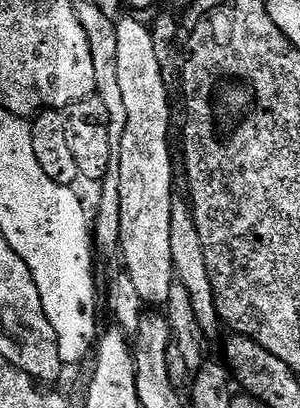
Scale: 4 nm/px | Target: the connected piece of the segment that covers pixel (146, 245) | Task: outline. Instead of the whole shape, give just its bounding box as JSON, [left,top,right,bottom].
[115,18,175,309]

